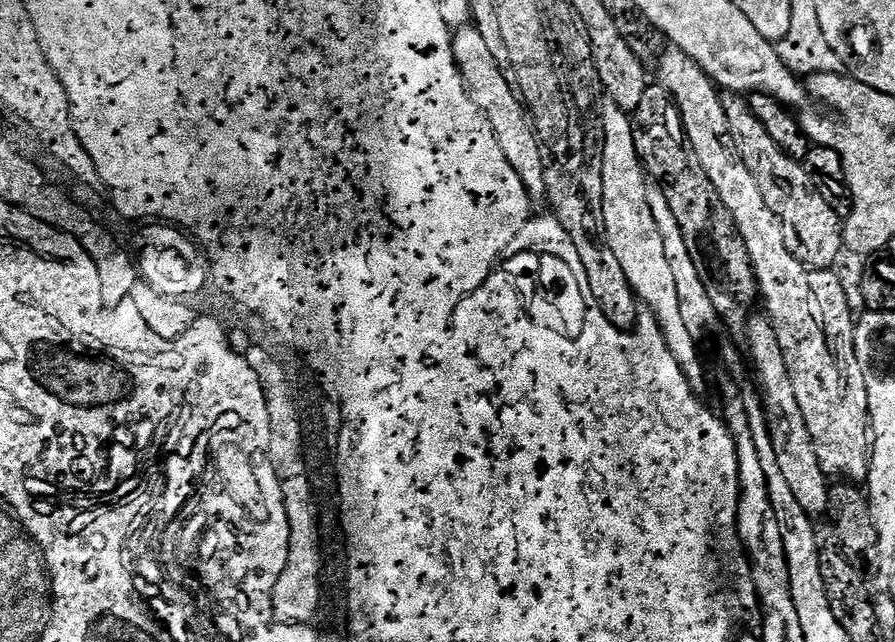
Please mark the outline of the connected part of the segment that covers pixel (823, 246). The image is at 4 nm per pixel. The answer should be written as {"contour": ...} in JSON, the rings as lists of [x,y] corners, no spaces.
{"contour":[[[724,90],[721,91],[720,101],[722,110],[726,110],[728,135],[732,147],[736,149],[746,170],[754,174],[754,182],[758,182],[758,190],[762,190],[766,206],[782,214],[786,246],[790,254],[794,254],[794,258],[798,258],[809,268],[831,269],[840,252],[845,251],[842,218],[830,206],[830,202],[822,198],[807,167],[780,149],[779,142],[768,133],[771,132],[769,125],[761,122],[756,116],[747,95]]]}

